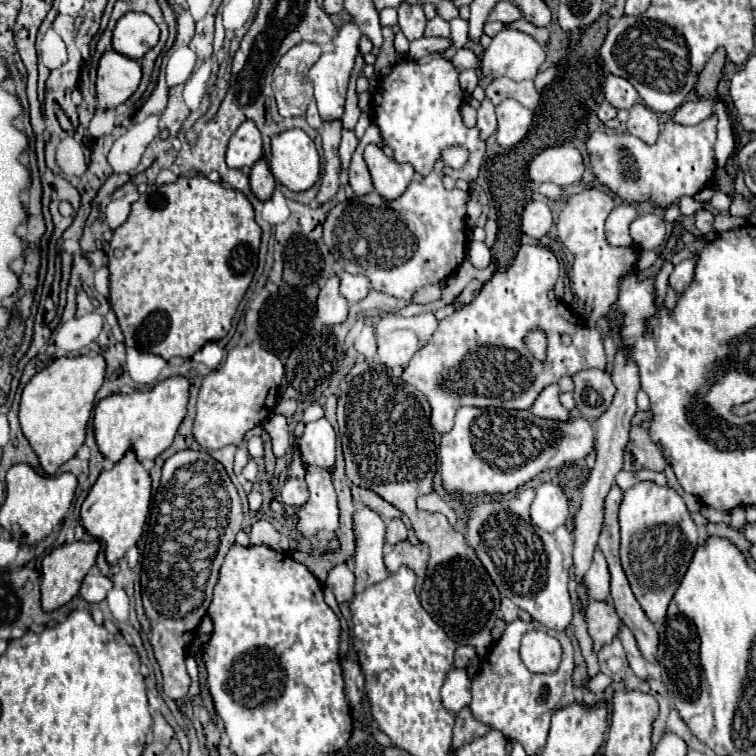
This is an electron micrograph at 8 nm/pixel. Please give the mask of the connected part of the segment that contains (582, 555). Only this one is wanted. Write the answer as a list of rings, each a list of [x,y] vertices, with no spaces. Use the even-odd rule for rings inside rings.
[[[624,351],[616,353],[614,361],[614,373],[612,381],[616,385],[616,395],[612,405],[596,419],[596,467],[592,469],[590,477],[582,485],[582,505],[576,513],[576,533],[574,533],[574,565],[576,565],[576,579],[580,581],[584,577],[584,571],[588,571],[588,563],[592,563],[592,555],[596,551],[600,527],[604,523],[604,497],[608,495],[610,487],[614,485],[616,473],[624,465],[624,447],[628,443],[628,431],[630,421],[636,415],[636,391],[640,389],[640,377],[638,367],[624,357]]]

